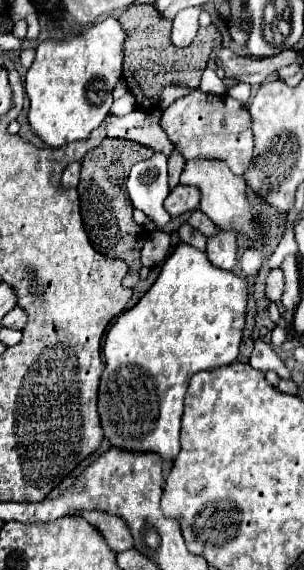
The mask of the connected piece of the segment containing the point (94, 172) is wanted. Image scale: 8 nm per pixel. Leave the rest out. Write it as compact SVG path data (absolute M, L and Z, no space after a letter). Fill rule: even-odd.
M106 137L97 148L93 148L91 154L83 158L83 176L77 186L81 196L83 224L93 248L109 258L121 258L129 266L129 280L123 282L125 288L133 288L139 282L139 270L141 270L139 254L143 244L147 242L147 230L137 226L133 220L133 206L125 182L131 166L151 156L153 150L147 146L137 146L135 142L129 140Z

